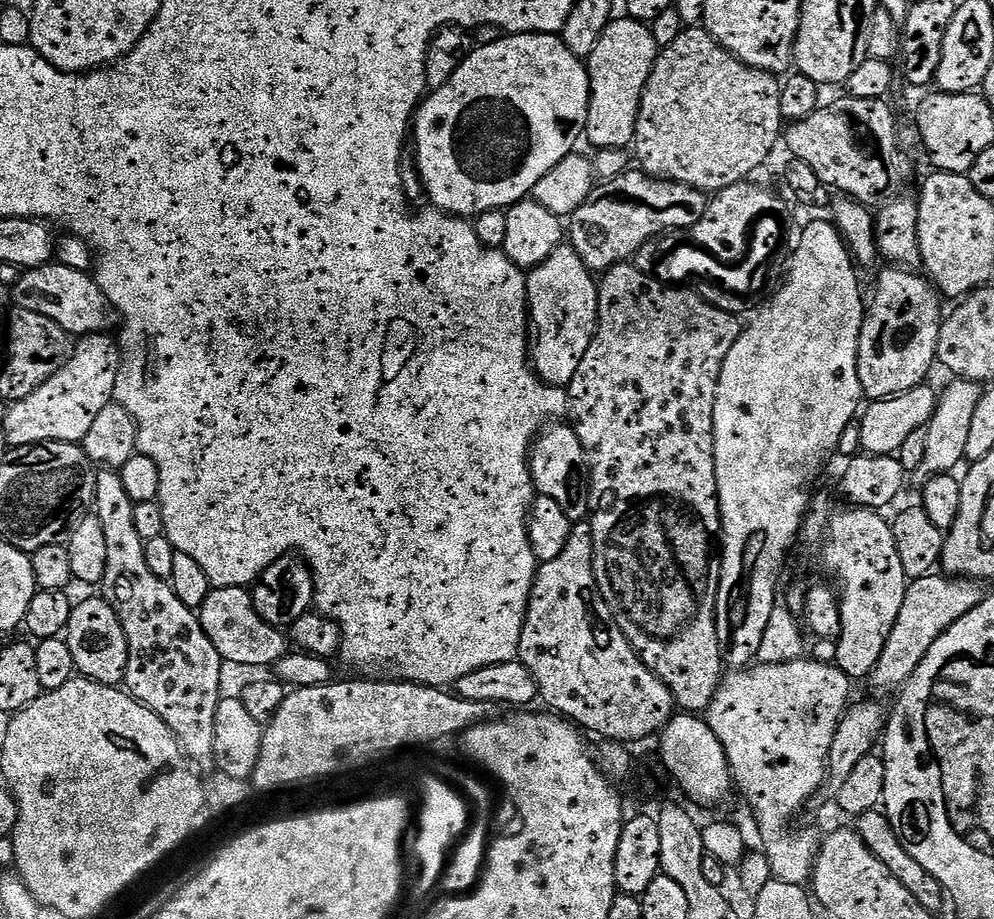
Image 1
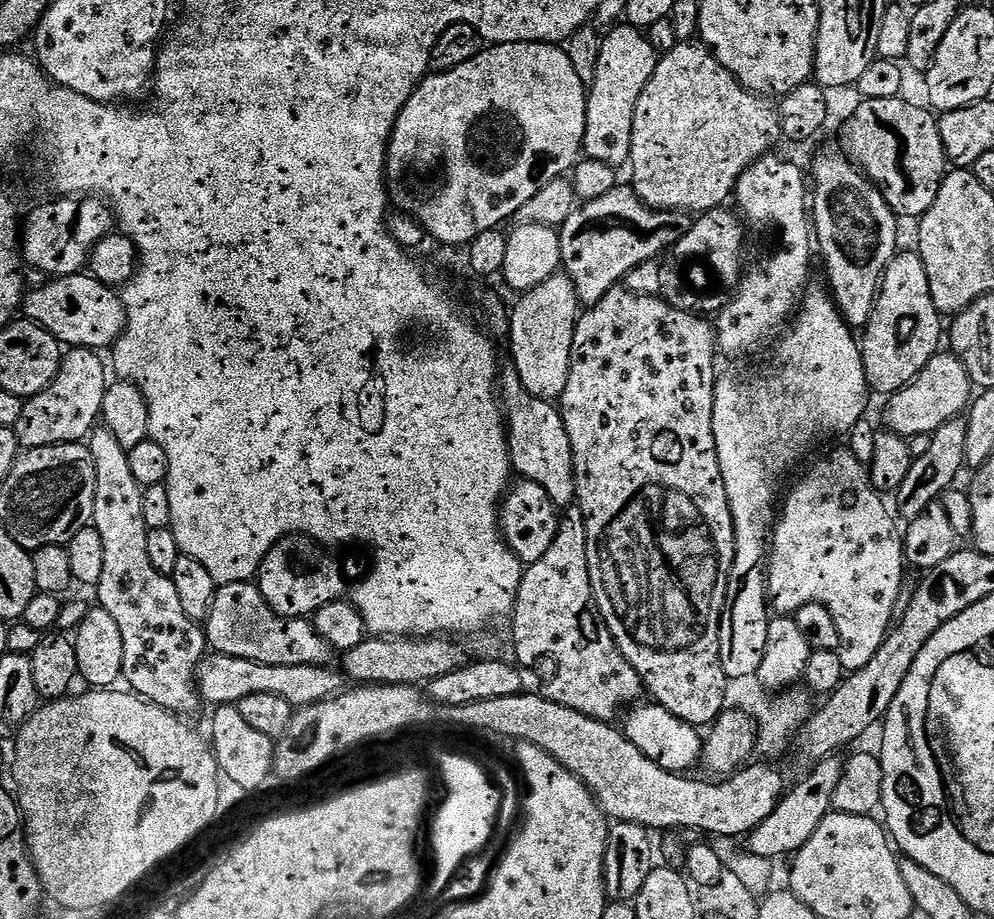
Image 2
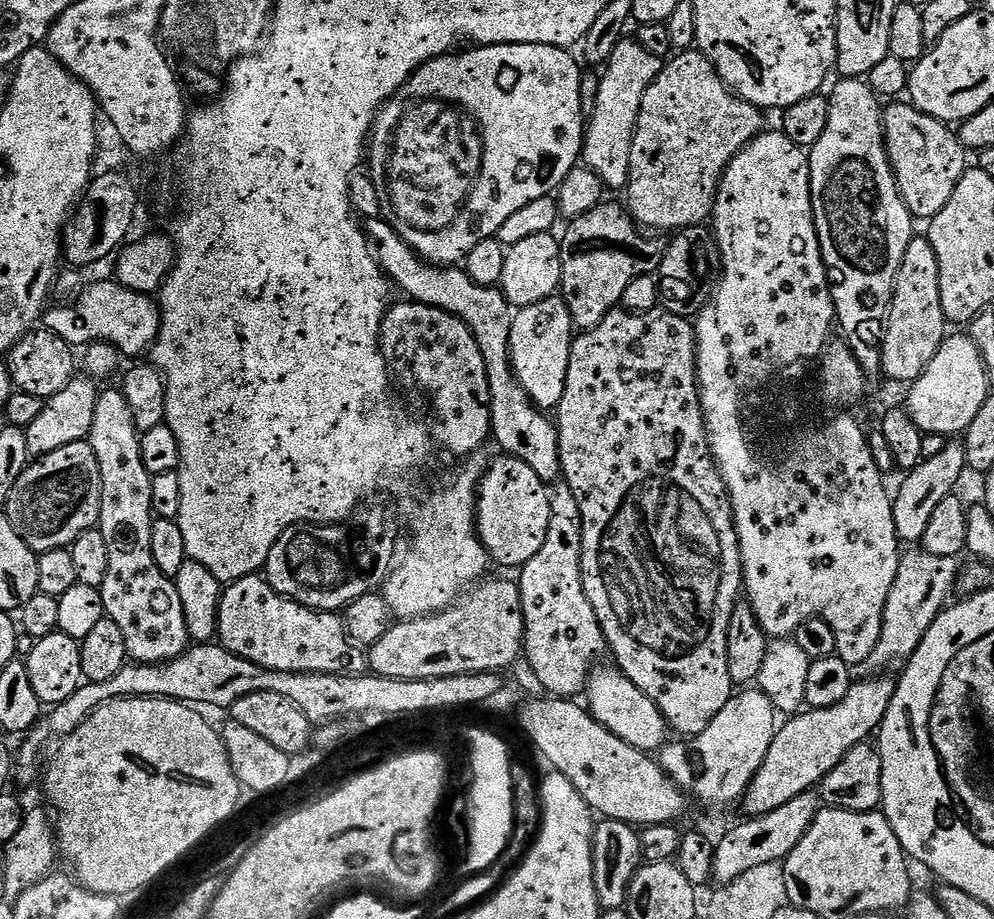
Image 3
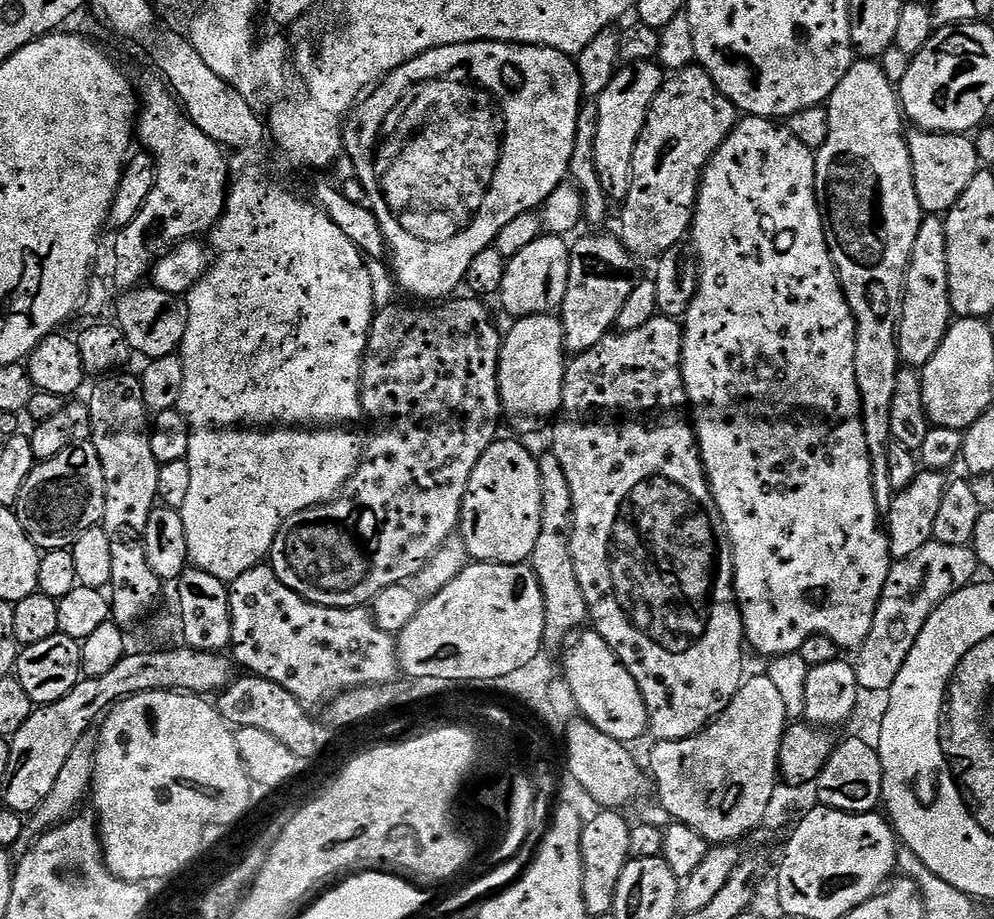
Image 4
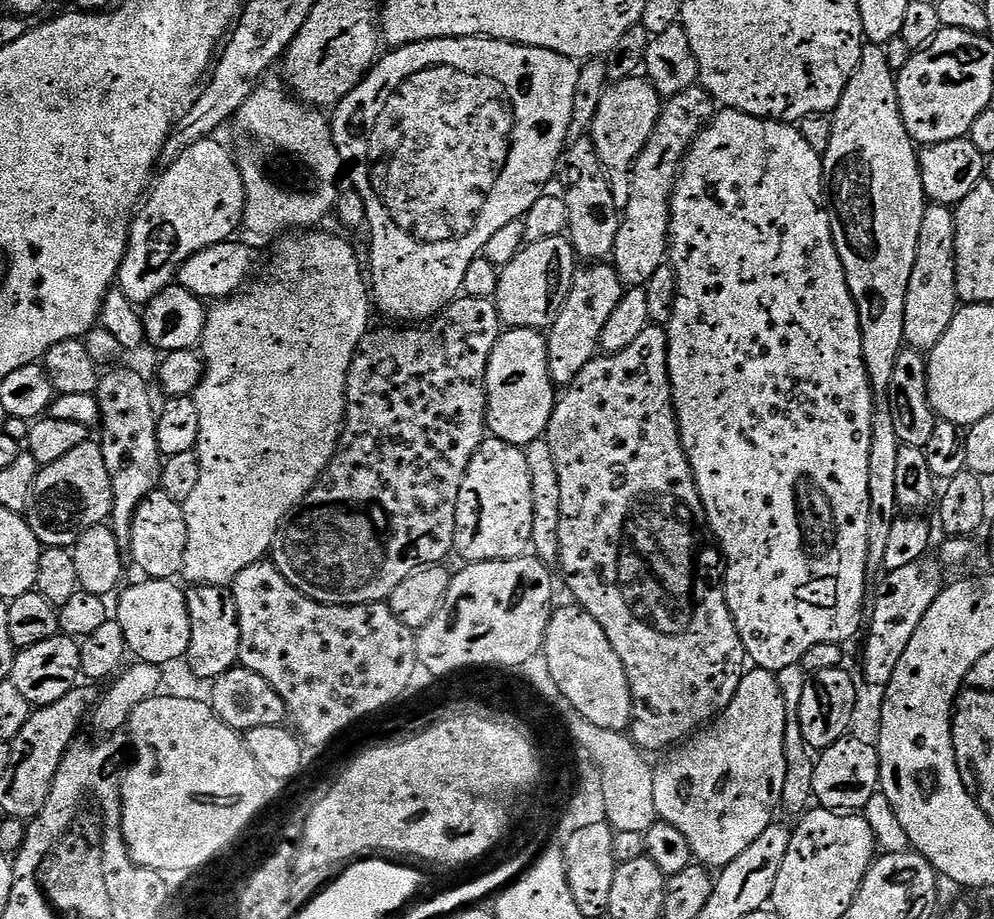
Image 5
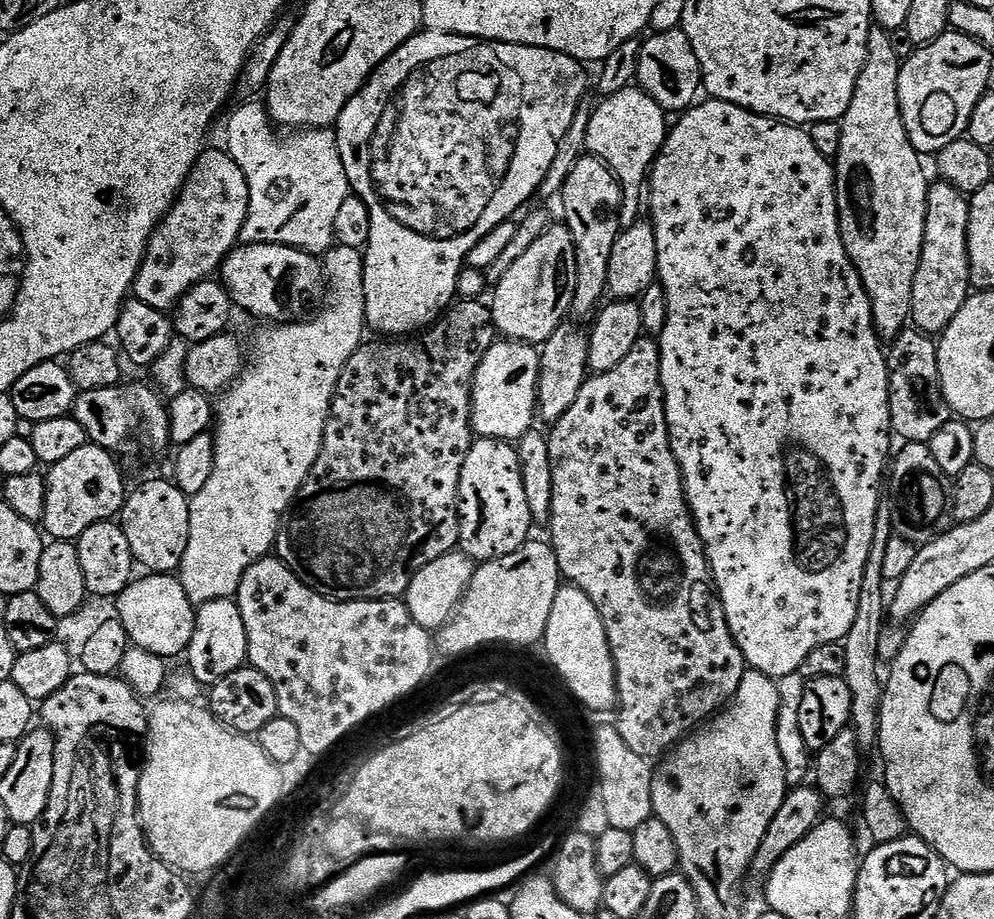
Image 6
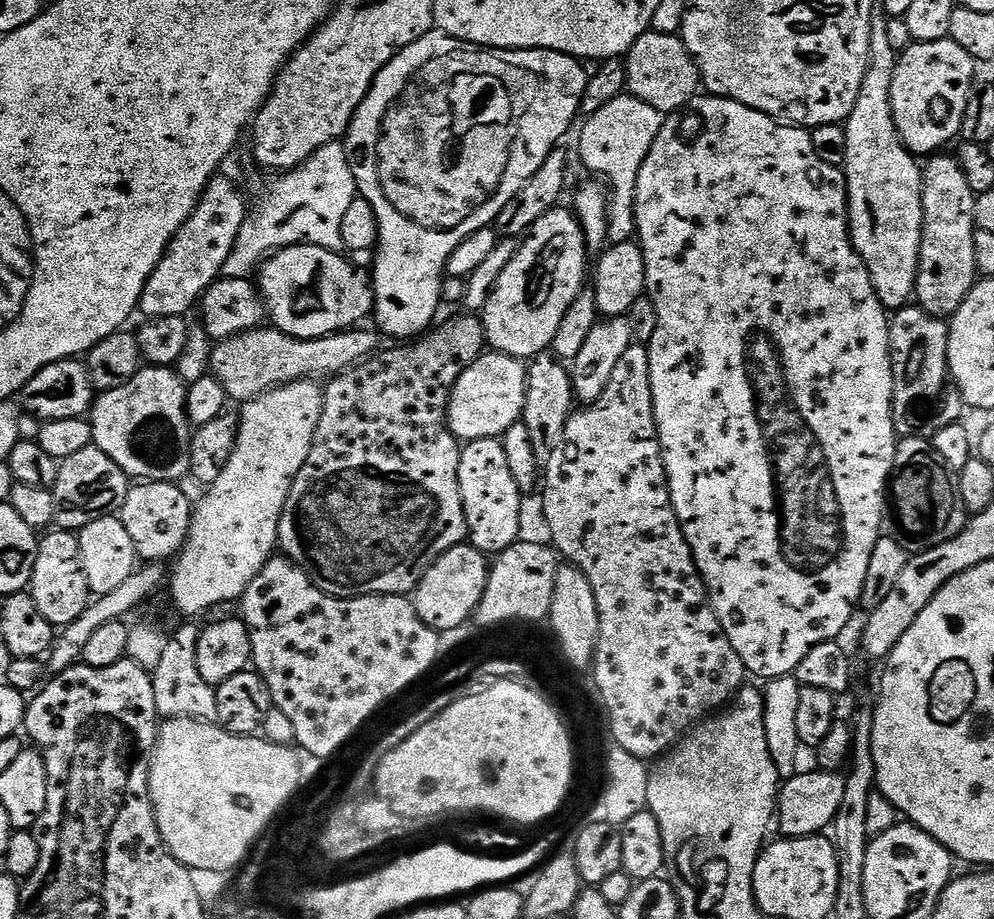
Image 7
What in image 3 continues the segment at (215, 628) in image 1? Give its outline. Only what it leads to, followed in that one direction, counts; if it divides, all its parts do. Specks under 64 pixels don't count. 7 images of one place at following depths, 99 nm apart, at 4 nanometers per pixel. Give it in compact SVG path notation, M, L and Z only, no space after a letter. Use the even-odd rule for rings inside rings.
M263 575L247 576L241 580L233 580L220 593L220 609L218 610L218 622L216 623L219 643L226 650L230 650L234 654L238 654L238 658L246 658L250 662L254 662L258 666L266 666L270 670L282 670L283 672L293 672L294 674L330 674L331 672L343 673L344 668L348 664L348 655L354 651L354 645L348 638L348 631L344 628L344 621L335 612L319 612L316 608L307 608L298 602L294 602L290 598L280 596L272 589L267 579Z

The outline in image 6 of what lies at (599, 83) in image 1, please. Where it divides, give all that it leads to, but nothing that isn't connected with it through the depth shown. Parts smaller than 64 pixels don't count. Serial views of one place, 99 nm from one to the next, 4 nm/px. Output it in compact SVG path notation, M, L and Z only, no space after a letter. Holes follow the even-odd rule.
M629 86L622 89L618 94L603 97L599 101L601 104L591 109L589 118L589 129L586 130L585 149L592 156L604 163L609 171L616 176L620 189L623 192L623 204L620 205L621 225L627 226L637 223L636 216L642 212L642 193L646 188L646 181L652 171L652 164L660 154L660 148L664 145L664 139L668 137L670 131L670 120L664 108L654 102L644 93L644 89L639 86Z

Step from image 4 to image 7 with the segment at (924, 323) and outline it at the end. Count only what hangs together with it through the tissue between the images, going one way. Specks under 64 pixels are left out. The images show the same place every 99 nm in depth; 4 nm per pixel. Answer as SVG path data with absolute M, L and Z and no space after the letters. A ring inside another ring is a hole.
M936 154L923 165L924 193L922 206L924 207L924 229L922 230L922 246L920 247L920 265L916 275L915 303L928 311L931 316L950 318L962 306L966 294L978 279L976 266L976 201L977 193L972 191L970 182L959 159L955 155Z

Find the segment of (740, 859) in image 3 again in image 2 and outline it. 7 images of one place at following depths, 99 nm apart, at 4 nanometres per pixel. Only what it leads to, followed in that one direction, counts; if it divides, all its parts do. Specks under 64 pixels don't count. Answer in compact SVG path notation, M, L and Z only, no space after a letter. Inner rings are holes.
M839 755L827 756L824 760L817 760L811 765L812 773L804 776L796 785L789 787L776 805L774 814L766 818L754 829L746 840L747 851L773 862L779 861L779 856L791 857L800 851L806 842L822 826L825 816L833 811L832 799L834 790L838 790L838 781L842 779L844 760Z

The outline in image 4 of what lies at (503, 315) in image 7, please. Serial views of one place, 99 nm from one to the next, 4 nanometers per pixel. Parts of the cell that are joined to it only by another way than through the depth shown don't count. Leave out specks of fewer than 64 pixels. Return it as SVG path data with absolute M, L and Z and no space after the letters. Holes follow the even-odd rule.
M542 234L526 250L518 250L505 263L505 277L498 293L498 301L512 318L522 316L547 316L560 307L566 298L566 282L570 274L568 253L570 244L565 237Z

